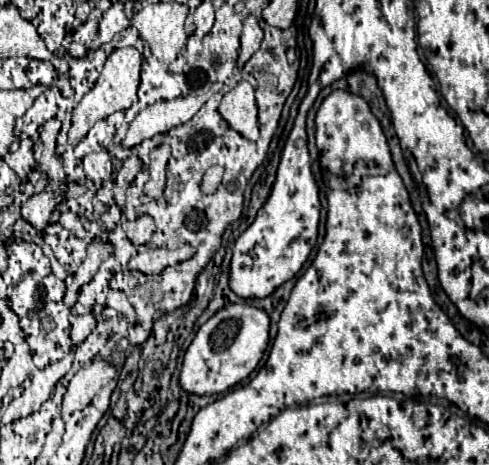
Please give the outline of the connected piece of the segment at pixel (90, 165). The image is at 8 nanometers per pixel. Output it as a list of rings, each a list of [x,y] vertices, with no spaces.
[[[105,151],[86,155],[82,159],[82,165],[87,179],[96,185],[103,184],[104,181],[110,178],[112,173],[112,163]]]

